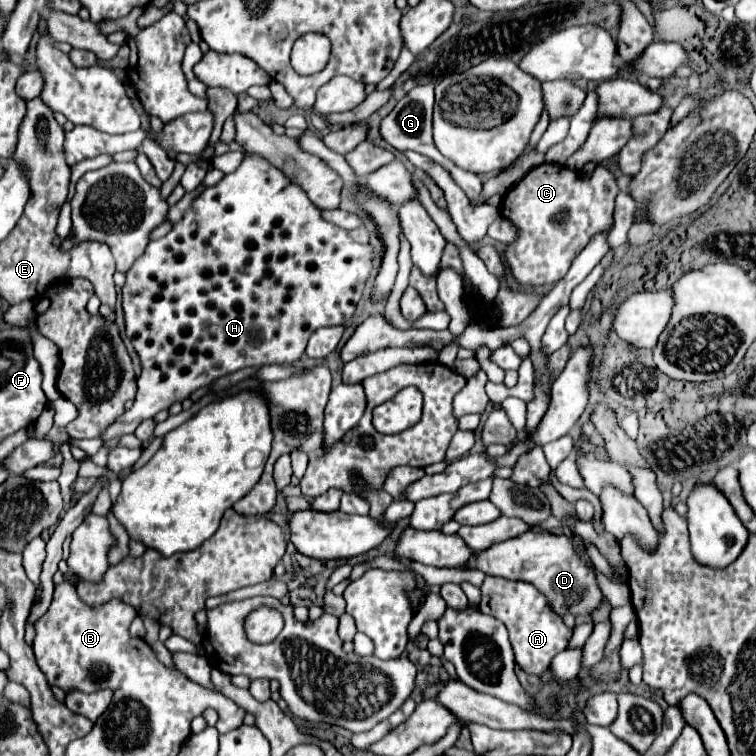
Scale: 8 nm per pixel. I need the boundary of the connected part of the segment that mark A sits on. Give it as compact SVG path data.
M486 575L480 590L479 610L493 614L507 626L509 640L515 650L515 660L525 672L535 676L541 674L547 664L551 664L553 656L567 648L573 630L565 626L561 616L555 616L555 612L547 608L547 600L543 600L543 594L537 588L531 588L531 583Z

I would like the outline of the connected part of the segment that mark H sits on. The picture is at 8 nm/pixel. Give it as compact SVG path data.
M245 154L245 160L241 162L241 166L223 176L221 182L217 182L213 188L205 188L199 196L193 198L191 206L185 210L183 218L179 222L173 224L171 232L167 232L163 238L153 240L147 244L145 254L133 264L133 268L127 272L127 282L123 286L123 316L125 316L125 334L131 340L139 362L141 362L141 376L137 378L137 398L131 410L127 410L115 424L111 424L105 434L103 440L107 442L113 436L123 436L123 434L133 434L135 428L147 420L153 418L157 412L167 410L171 404L175 402L183 402L185 398L189 398L191 392L211 384L213 380L231 374L235 370L243 370L249 366L265 366L265 364L293 364L295 360L299 360L305 352L307 340L309 336L319 328L319 326L335 326L335 324L345 324L353 312L355 306L365 290L365 280L369 278L371 270L373 270L373 248L369 244L359 244L355 240L349 238L347 230L337 228L331 222L325 222L321 218L321 212L315 208L315 204L311 204L311 200L307 198L307 194L303 194L303 190L295 184L291 184L281 170L277 170L275 166L271 166L267 160L253 156L253 154Z

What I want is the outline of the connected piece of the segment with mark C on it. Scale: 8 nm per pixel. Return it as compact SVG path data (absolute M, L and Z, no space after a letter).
M539 164L511 192L503 196L501 216L517 228L515 242L507 244L503 258L513 278L525 288L557 284L575 256L595 234L613 228L613 204L619 192L615 176L601 164L591 176L561 164Z

